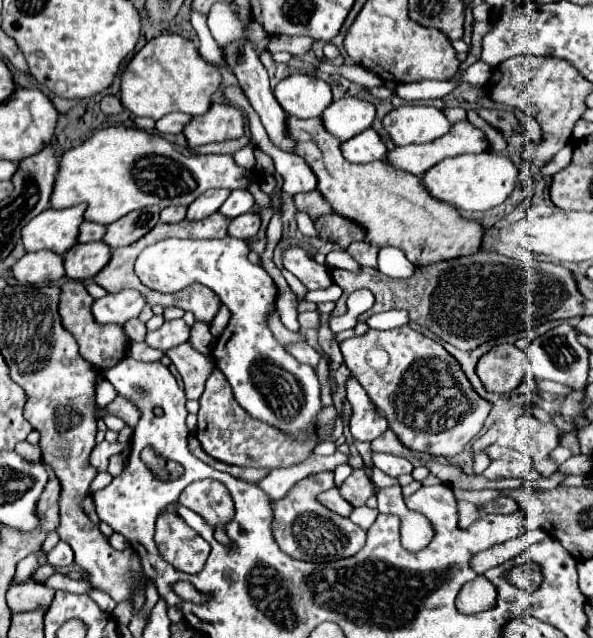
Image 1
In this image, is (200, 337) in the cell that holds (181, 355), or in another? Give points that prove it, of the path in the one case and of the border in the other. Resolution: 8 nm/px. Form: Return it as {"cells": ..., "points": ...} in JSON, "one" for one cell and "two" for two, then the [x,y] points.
{"cells":"two","points":[[187,342],[189,343],[189,345],[191,345],[191,347],[193,347],[193,349],[195,349],[195,351],[198,351],[203,355],[211,355]]}

